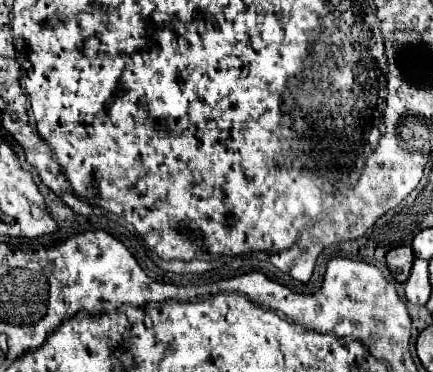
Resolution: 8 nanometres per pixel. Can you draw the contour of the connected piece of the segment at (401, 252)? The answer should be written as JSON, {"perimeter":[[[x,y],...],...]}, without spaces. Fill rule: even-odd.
{"perimeter":[[[397,246],[387,254],[387,266],[397,282],[407,282],[413,266],[413,248],[411,246]]]}

